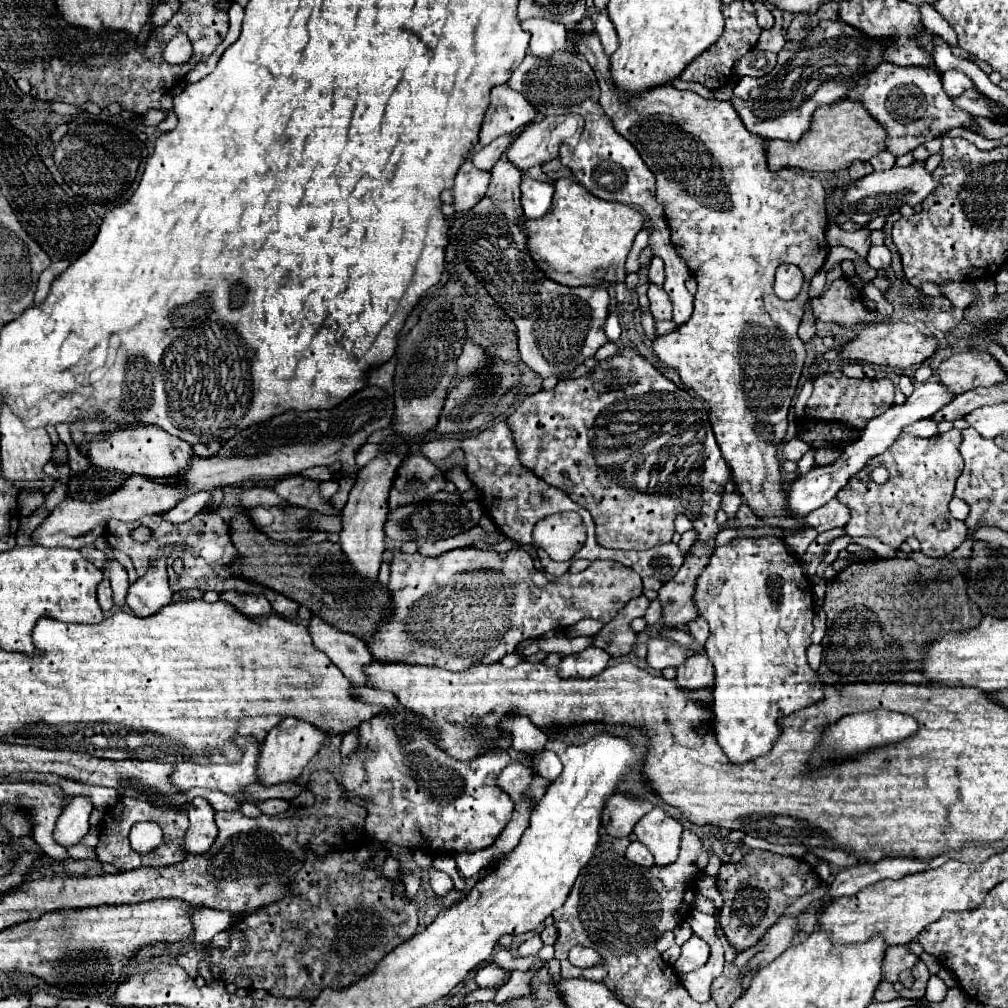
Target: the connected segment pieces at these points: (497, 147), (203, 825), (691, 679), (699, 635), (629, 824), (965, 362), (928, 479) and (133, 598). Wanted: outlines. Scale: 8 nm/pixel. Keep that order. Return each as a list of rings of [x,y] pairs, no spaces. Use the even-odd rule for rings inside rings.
[[[518,132],[514,134],[506,134],[502,138],[496,138],[492,144],[488,146],[482,146],[480,150],[474,152],[474,166],[480,168],[480,170],[492,170],[492,166],[498,162],[498,158],[504,154],[504,150],[512,144],[512,140],[516,138]]]
[[[194,798],[188,808],[190,828],[184,838],[184,850],[190,854],[204,854],[216,840],[216,810],[204,798]]]
[[[694,652],[694,658],[686,658],[686,662],[678,666],[676,680],[684,690],[700,690],[712,686],[714,668],[704,652]]]
[[[700,616],[694,618],[694,620],[688,624],[688,630],[690,630],[690,634],[694,636],[694,640],[696,640],[700,646],[706,644],[706,640],[708,640],[708,626],[706,626],[706,620],[702,620]]]
[[[614,794],[606,800],[606,810],[602,810],[602,826],[614,838],[630,836],[636,822],[652,810],[652,804],[646,800],[634,800],[626,794]]]
[[[966,350],[952,354],[936,368],[936,378],[954,394],[974,390],[978,386],[994,386],[1006,380],[1006,372],[986,352]]]
[[[952,428],[950,432],[944,432],[944,434],[936,434],[932,438],[918,438],[914,434],[908,434],[908,432],[902,432],[896,442],[890,446],[890,450],[886,450],[882,456],[876,456],[874,460],[868,462],[868,466],[864,470],[860,470],[856,476],[852,476],[848,480],[848,484],[836,494],[836,498],[848,506],[850,510],[850,522],[844,526],[846,534],[858,538],[858,536],[874,536],[878,538],[880,542],[884,544],[890,544],[894,548],[900,548],[900,544],[908,538],[908,536],[914,536],[920,540],[922,544],[922,554],[924,556],[930,556],[930,558],[942,558],[946,554],[950,554],[952,550],[956,550],[968,536],[968,528],[964,522],[956,520],[950,516],[948,512],[948,504],[952,500],[952,494],[954,494],[954,484],[958,480],[958,476],[962,474],[962,468],[964,468],[964,462],[962,462],[962,456],[960,456],[960,446],[962,442],[962,432]],[[878,466],[886,466],[888,472],[890,472],[890,478],[886,484],[874,484],[874,480],[870,478],[870,472]],[[936,516],[946,516],[950,520],[950,526],[948,530],[936,530],[934,528],[934,518]]]
[[[171,546],[157,550],[150,559],[152,568],[148,568],[148,572],[130,586],[126,604],[136,616],[144,616],[144,618],[152,616],[172,602],[172,590],[168,588],[168,574],[165,566],[171,550]]]

